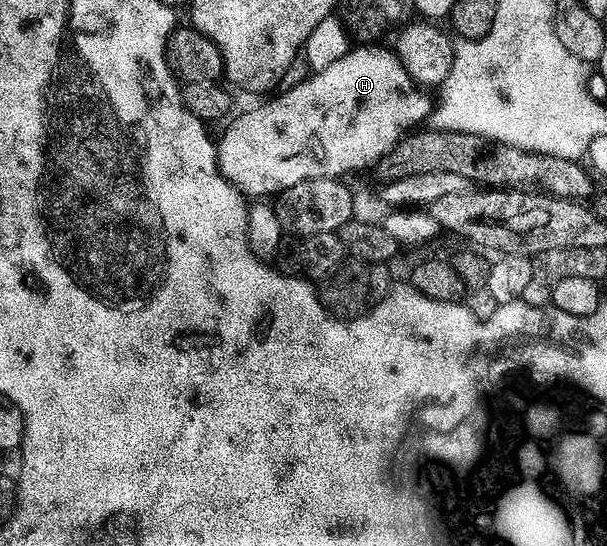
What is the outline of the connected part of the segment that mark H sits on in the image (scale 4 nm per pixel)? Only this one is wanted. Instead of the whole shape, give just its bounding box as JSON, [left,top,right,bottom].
[216,42,431,198]

